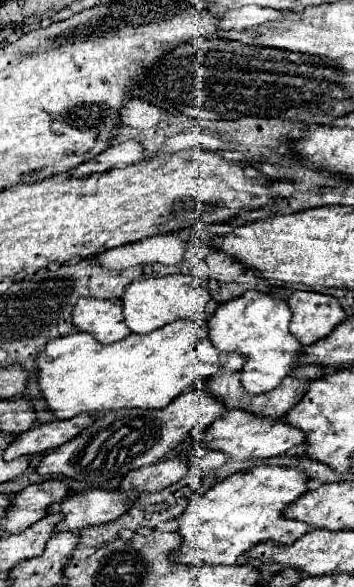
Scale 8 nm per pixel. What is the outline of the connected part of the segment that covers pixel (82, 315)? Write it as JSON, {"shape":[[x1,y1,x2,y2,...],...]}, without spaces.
{"shape":[[81,296,73,308,73,324,77,330,85,330,105,344,123,340,131,334,125,326,121,304,113,300]]}

